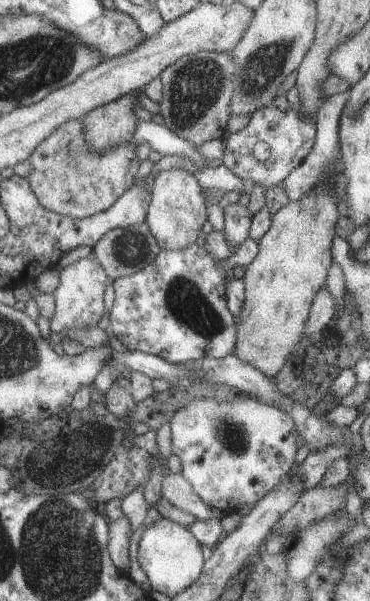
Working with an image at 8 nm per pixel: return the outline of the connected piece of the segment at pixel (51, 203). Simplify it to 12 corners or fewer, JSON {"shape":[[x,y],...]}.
{"shape":[[80,120],[28,158],[31,192],[61,216],[103,212],[134,185],[124,142],[97,154]]}

